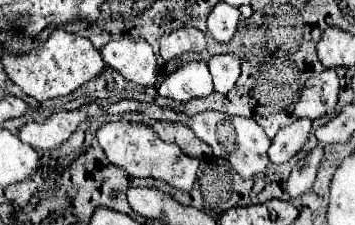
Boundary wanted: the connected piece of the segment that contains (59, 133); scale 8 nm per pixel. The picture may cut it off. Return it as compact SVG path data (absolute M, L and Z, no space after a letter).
M59 111L51 115L49 119L45 119L43 123L37 123L37 121L27 123L19 131L19 139L33 149L49 151L49 149L63 145L75 129L77 127L73 127L71 111Z

